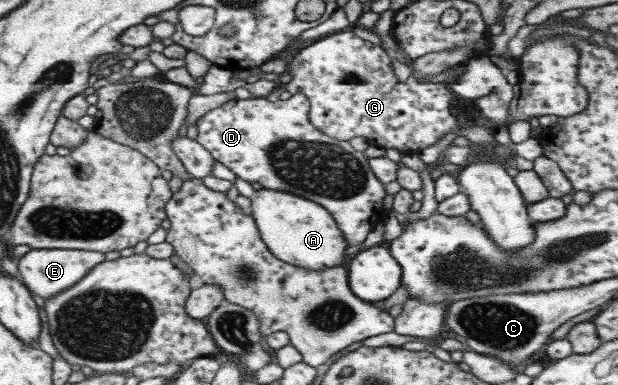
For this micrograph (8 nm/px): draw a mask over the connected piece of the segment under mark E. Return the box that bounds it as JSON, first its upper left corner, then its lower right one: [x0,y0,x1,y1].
[17,249,104,300]

